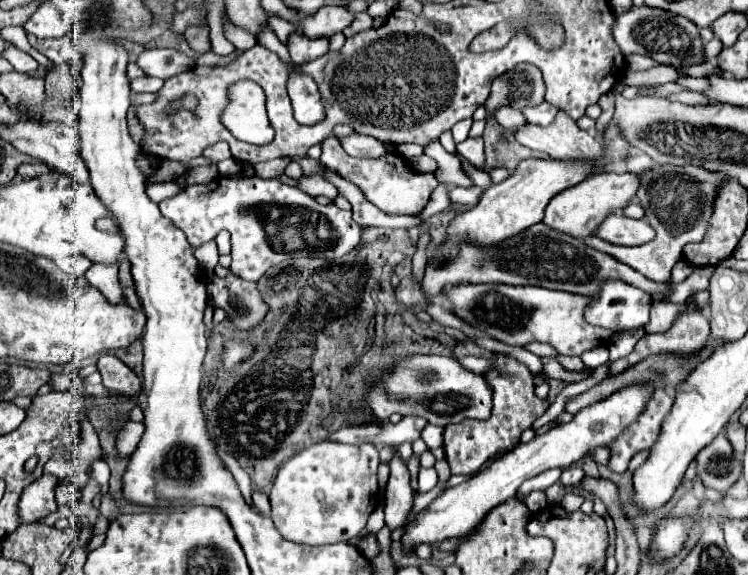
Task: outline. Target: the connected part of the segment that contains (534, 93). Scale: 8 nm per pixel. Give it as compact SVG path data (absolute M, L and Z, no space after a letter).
M521 64L493 80L485 108L487 114L493 116L497 108L513 106L517 102L521 104L521 108L537 106L543 102L543 96L545 84L541 78L541 70L533 64Z

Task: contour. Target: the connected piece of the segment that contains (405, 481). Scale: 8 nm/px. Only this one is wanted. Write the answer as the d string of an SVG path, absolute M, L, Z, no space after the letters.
M395 454L391 460L391 476L385 488L385 524L389 530L403 528L413 510L415 492L409 484L409 472L401 456Z

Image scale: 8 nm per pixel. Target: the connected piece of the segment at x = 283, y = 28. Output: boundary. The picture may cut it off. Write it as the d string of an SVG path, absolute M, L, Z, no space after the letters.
M267 16L267 18L269 18L269 26L271 26L273 32L277 34L277 38L279 38L281 42L285 42L287 36L293 32L293 24L287 22L287 20L283 20L283 18L277 18L277 16Z

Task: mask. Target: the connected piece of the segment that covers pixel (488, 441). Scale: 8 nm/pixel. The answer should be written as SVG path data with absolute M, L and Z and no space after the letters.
M499 354L495 360L495 370L487 372L485 378L493 386L493 410L487 420L465 420L453 426L445 426L445 460L451 466L453 474L475 474L479 472L487 460L491 460L499 450L513 448L519 442L519 436L525 428L529 428L535 418L539 418L547 404L533 394L533 374L525 364Z

